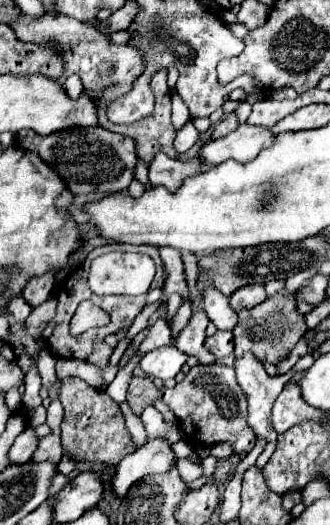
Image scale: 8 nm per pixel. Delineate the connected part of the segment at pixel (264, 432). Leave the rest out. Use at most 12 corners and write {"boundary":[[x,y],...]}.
{"boundary":[[307,353],[287,374],[267,376],[253,354],[235,360],[257,438],[277,440],[271,408],[287,380],[310,368]]}

